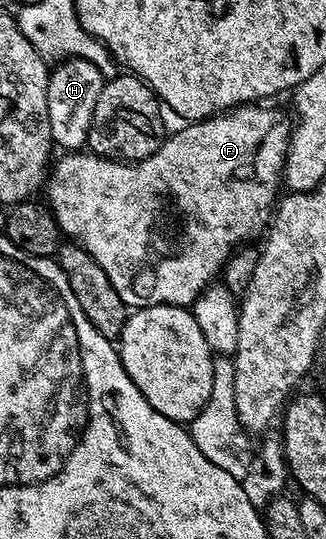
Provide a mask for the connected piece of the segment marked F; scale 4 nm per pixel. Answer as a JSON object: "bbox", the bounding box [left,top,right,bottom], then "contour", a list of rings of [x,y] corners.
{"bbox":[45,105,292,309],"contour":[[[244,105],[242,107],[232,107],[229,113],[220,113],[211,116],[209,119],[200,119],[198,121],[188,122],[186,125],[183,125],[183,128],[181,128],[176,135],[168,134],[166,138],[164,138],[163,144],[157,149],[157,153],[153,153],[149,157],[139,160],[138,163],[129,163],[117,159],[100,159],[99,156],[92,155],[90,153],[63,153],[60,154],[60,159],[58,156],[58,158],[54,160],[53,166],[49,171],[49,178],[45,183],[45,195],[47,191],[47,199],[45,198],[46,206],[50,207],[52,213],[54,213],[60,232],[62,232],[62,234],[66,236],[68,240],[74,241],[75,243],[79,244],[80,247],[83,247],[84,250],[90,253],[92,255],[92,259],[97,261],[97,265],[99,265],[101,269],[108,274],[110,284],[113,285],[113,289],[117,291],[118,297],[121,297],[121,301],[124,302],[124,305],[128,309],[138,309],[141,307],[161,307],[164,305],[169,307],[190,308],[197,296],[199,296],[206,287],[210,287],[212,283],[216,282],[216,280],[220,278],[221,272],[223,268],[227,266],[227,261],[231,258],[233,252],[244,245],[250,244],[252,242],[251,238],[253,238],[254,235],[260,234],[259,236],[262,236],[264,234],[265,228],[268,226],[269,220],[272,218],[273,208],[276,206],[277,200],[281,195],[281,190],[279,191],[279,183],[281,187],[281,184],[285,179],[287,148],[290,144],[292,133],[292,128],[289,126],[289,123],[287,127],[286,117],[283,116],[281,112],[274,111],[273,108],[267,106],[271,105]]]}

